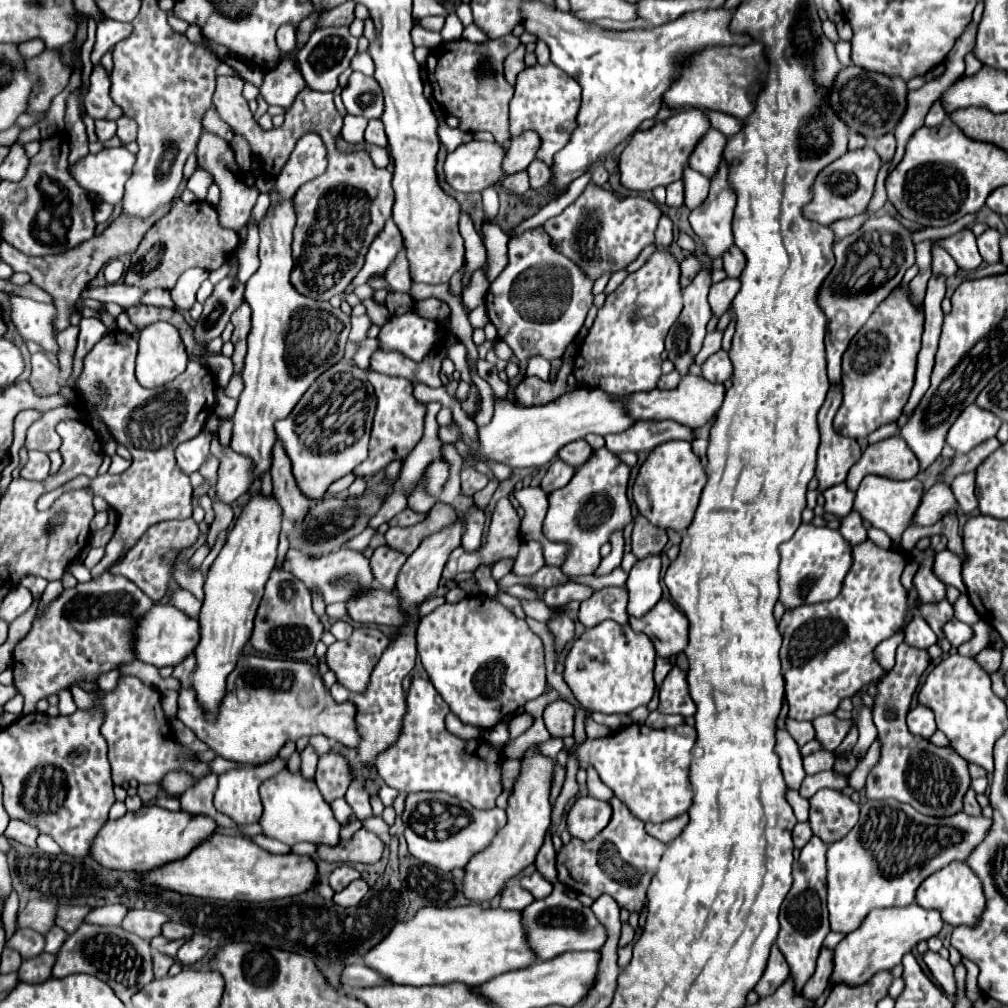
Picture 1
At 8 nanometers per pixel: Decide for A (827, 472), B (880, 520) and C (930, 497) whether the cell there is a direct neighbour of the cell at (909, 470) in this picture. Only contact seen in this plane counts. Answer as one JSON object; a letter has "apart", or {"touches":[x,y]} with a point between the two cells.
{"A":{"touches":[851,467]},"B":{"touches":[885,478]},"C":"apart"}

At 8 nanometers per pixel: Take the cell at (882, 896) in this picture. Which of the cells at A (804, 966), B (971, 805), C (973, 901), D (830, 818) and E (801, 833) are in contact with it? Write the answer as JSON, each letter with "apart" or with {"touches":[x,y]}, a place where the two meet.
{"A":{"touches":[826,888]},"B":{"touches":[970,814]},"C":{"touches":[934,872]},"D":{"touches":[851,827]},"E":"apart"}

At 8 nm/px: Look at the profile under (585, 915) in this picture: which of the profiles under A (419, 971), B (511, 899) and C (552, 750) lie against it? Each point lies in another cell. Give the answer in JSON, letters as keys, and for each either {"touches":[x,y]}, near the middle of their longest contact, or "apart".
{"A":{"touches":[524,937]},"B":{"touches":[527,905]},"C":"apart"}

